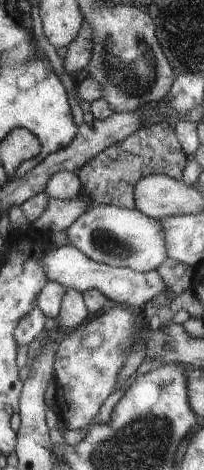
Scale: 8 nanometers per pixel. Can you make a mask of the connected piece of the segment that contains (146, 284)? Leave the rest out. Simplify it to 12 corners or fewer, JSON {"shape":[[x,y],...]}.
{"shape":[[72,245],[40,259],[44,276],[117,304],[150,305],[166,287],[139,273],[93,261]]}

